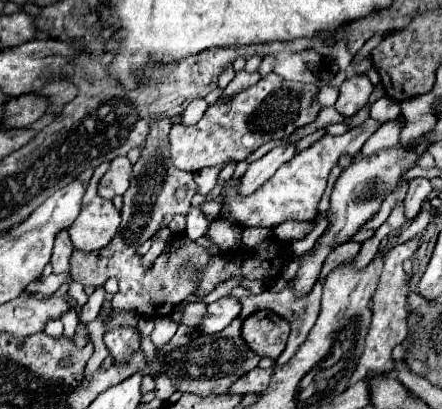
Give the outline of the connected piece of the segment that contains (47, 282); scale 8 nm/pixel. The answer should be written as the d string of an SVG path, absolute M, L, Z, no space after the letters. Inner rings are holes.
M52 273L52 275L48 275L48 277L40 277L40 279L36 279L36 281L32 281L26 289L30 291L30 293L42 293L42 295L54 295L62 285L66 285L66 283L70 283L72 281L72 275L70 273L62 273L62 275L56 275L56 273Z

